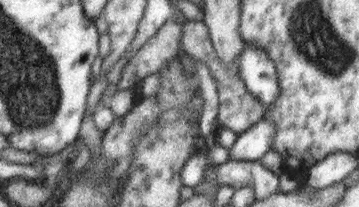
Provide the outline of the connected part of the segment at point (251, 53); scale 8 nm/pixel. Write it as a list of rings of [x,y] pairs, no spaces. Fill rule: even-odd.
[[[253,45],[242,48],[237,58],[237,71],[245,87],[264,105],[277,100],[280,95],[280,81],[275,65],[267,57],[267,52]]]

